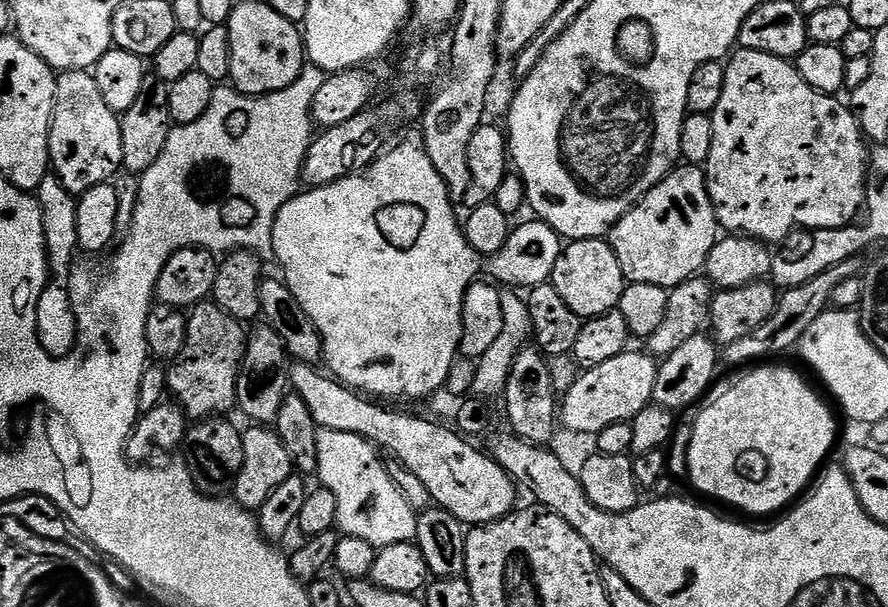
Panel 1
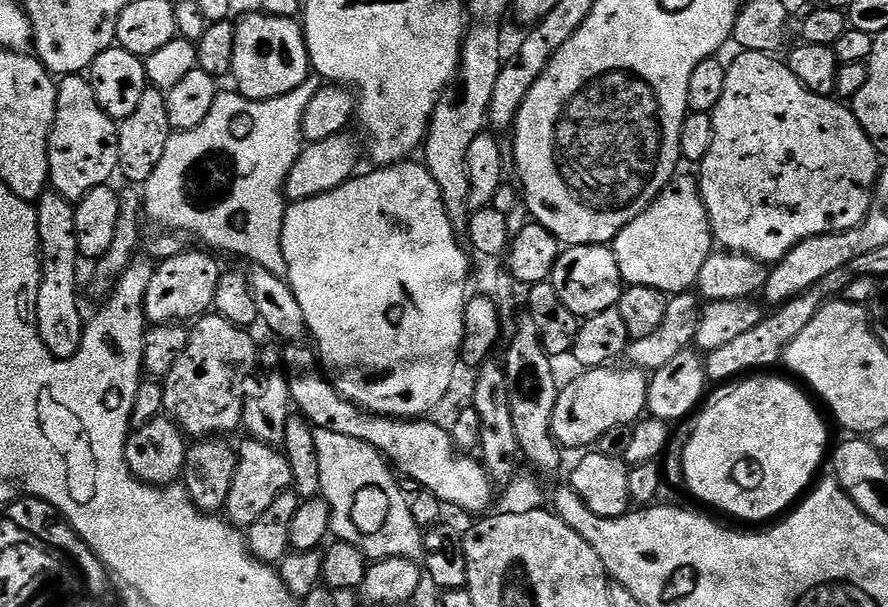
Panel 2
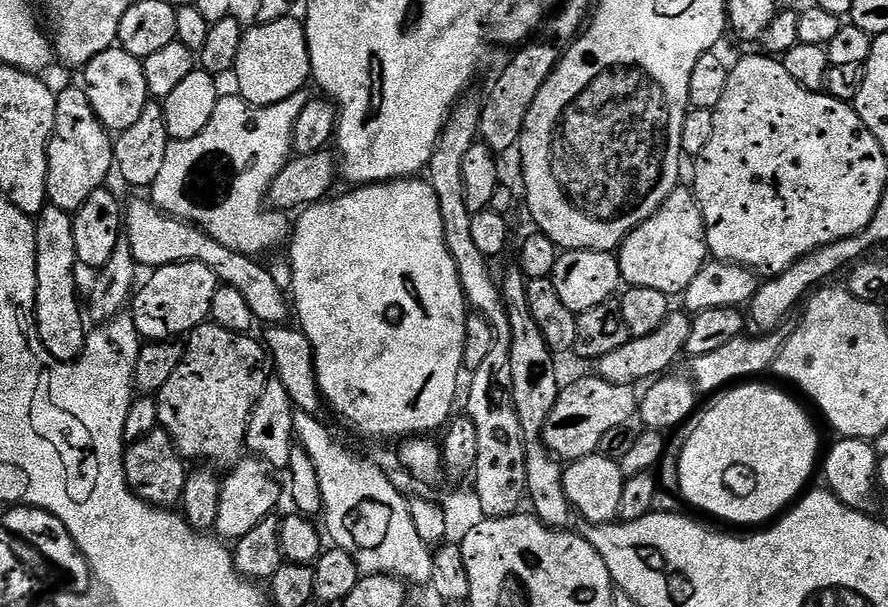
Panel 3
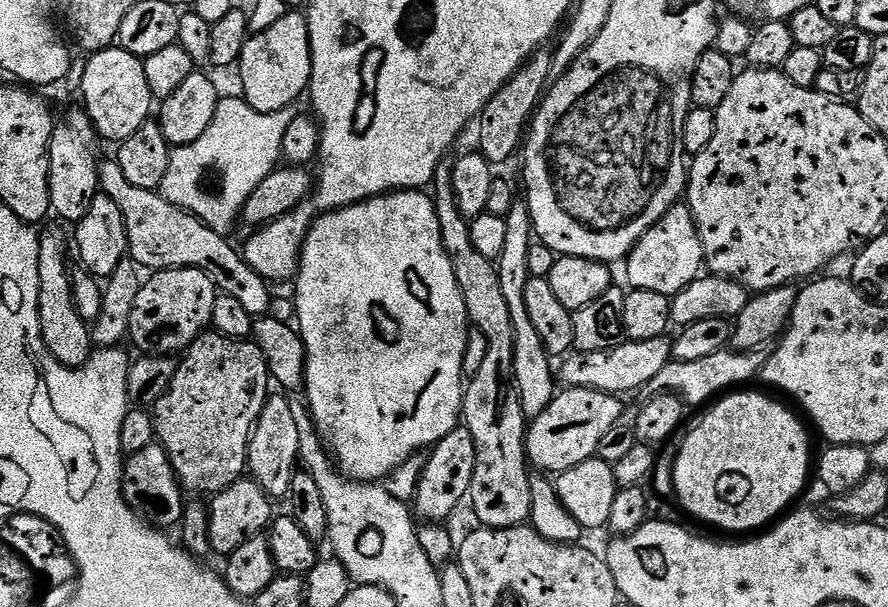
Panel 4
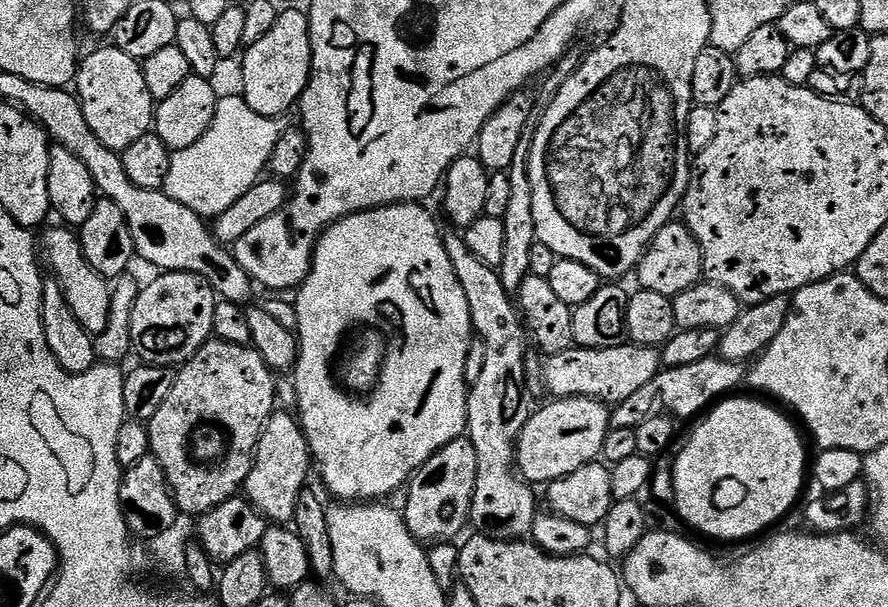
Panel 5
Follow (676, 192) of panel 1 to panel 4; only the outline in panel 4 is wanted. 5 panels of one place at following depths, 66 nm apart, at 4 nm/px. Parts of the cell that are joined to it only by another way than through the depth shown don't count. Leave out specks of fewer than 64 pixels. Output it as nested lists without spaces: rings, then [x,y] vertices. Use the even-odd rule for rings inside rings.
[[[683,203],[674,205],[655,226],[646,230],[644,237],[633,246],[626,261],[629,285],[632,288],[654,290],[669,298],[676,296],[701,275],[701,257],[692,256],[692,247],[695,249],[697,244],[698,236],[694,231],[692,211]]]

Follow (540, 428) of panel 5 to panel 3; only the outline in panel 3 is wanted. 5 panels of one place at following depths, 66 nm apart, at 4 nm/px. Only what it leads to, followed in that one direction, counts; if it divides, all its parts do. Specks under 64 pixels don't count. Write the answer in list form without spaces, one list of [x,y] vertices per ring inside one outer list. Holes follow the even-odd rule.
[[[595,374],[585,375],[583,380],[572,386],[561,388],[554,408],[550,411],[548,424],[544,428],[543,441],[552,455],[564,462],[581,460],[583,456],[593,455],[599,449],[602,438],[614,426],[619,426],[638,412],[638,392],[631,384],[611,384]]]

